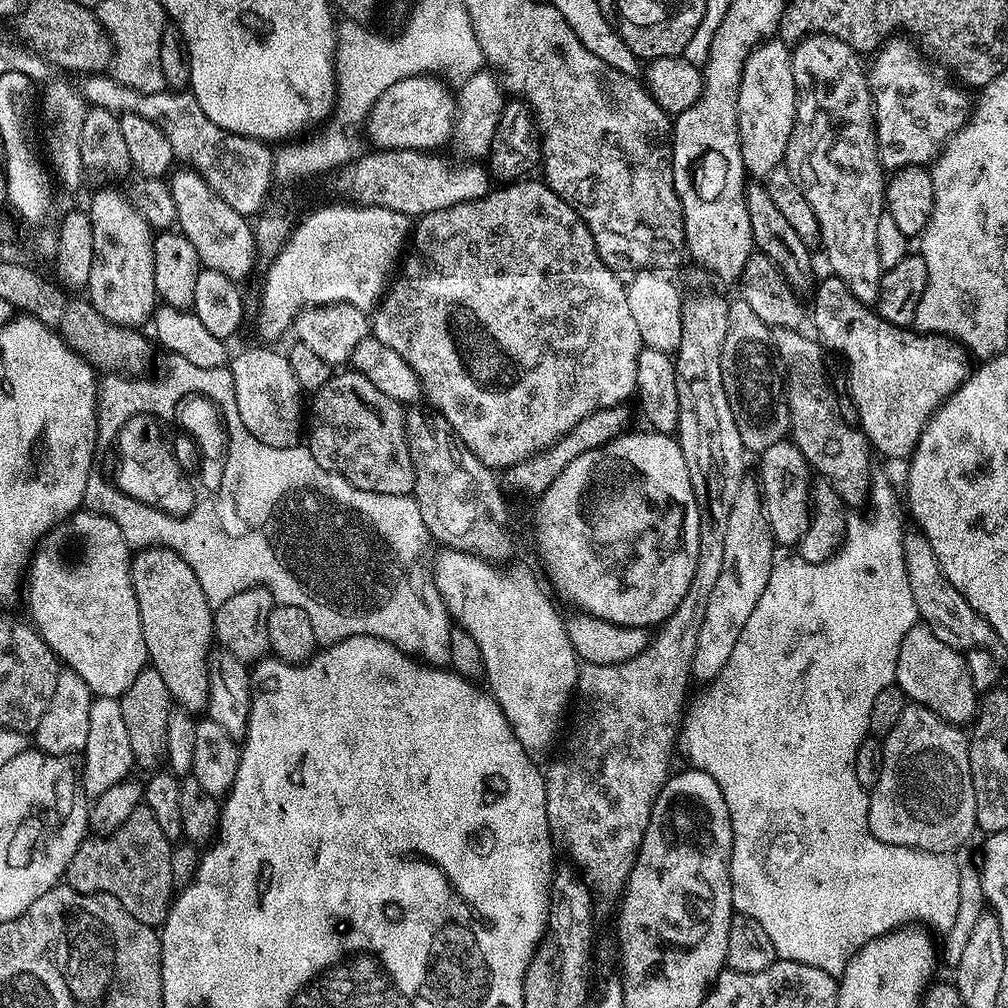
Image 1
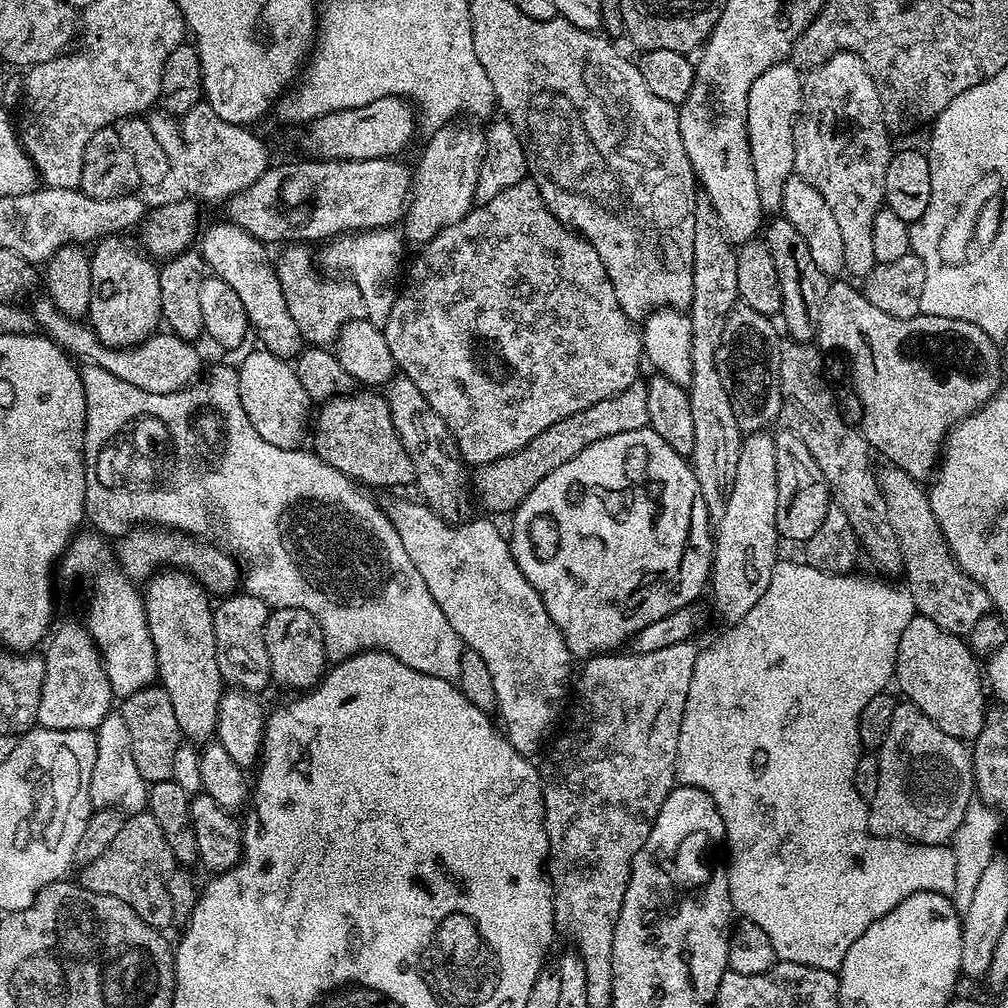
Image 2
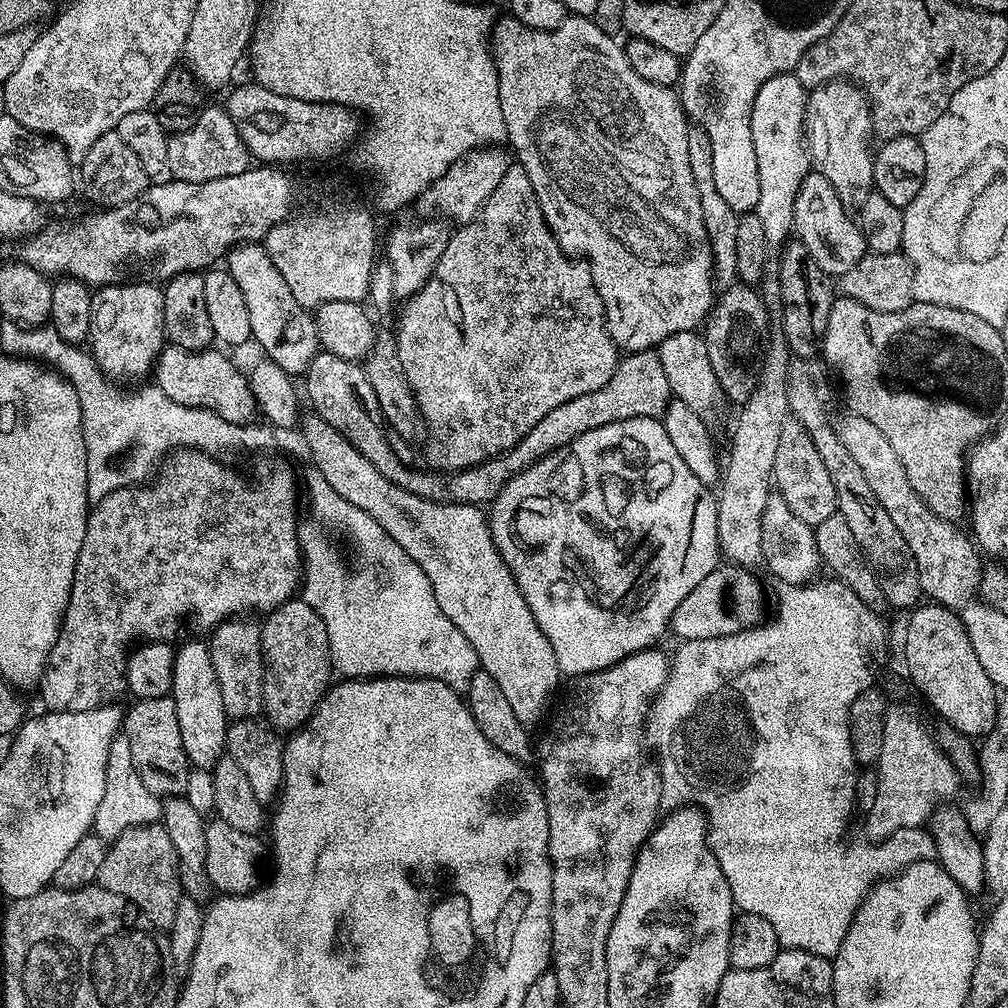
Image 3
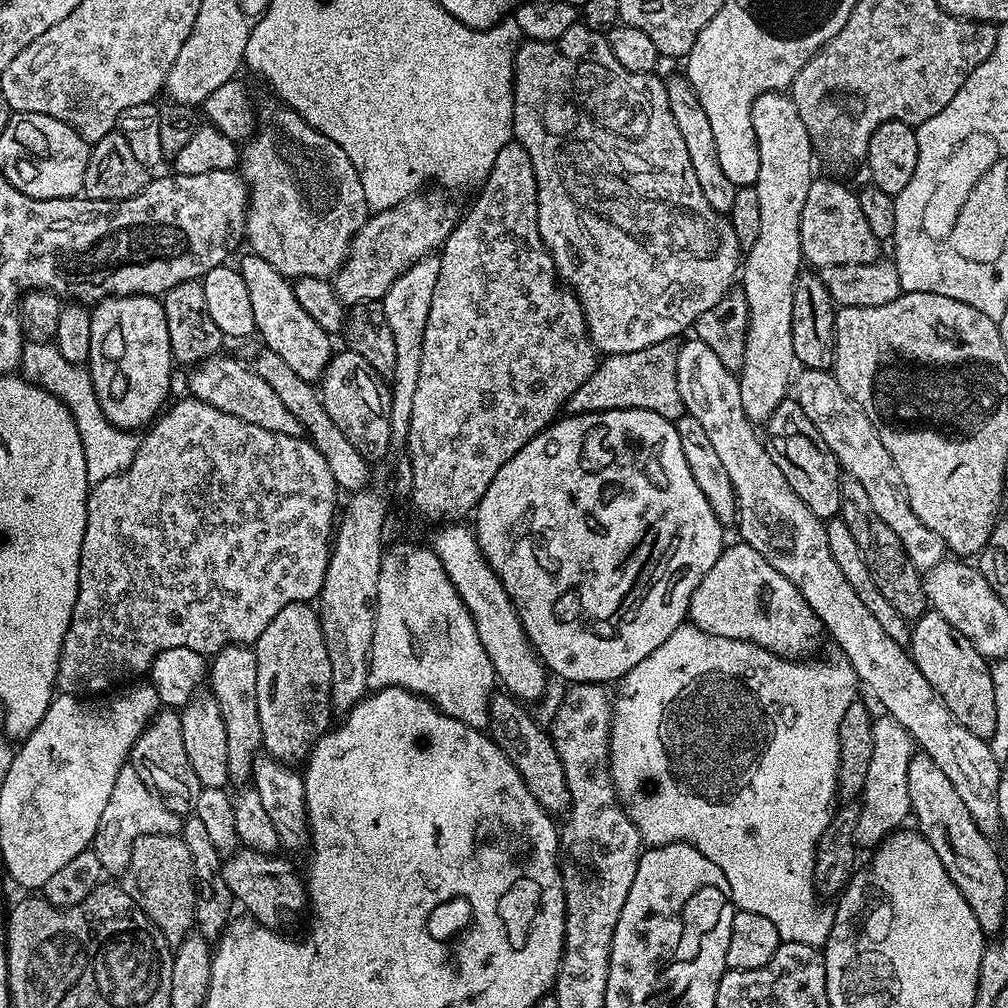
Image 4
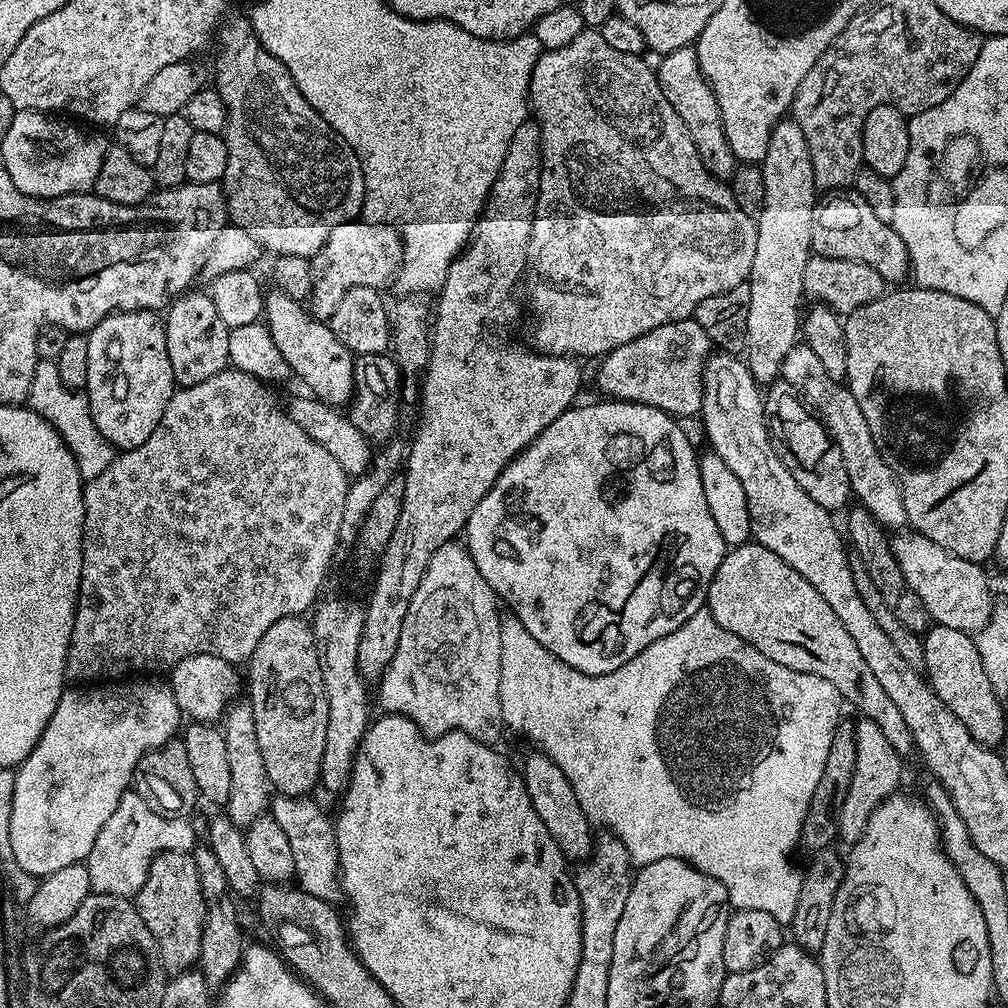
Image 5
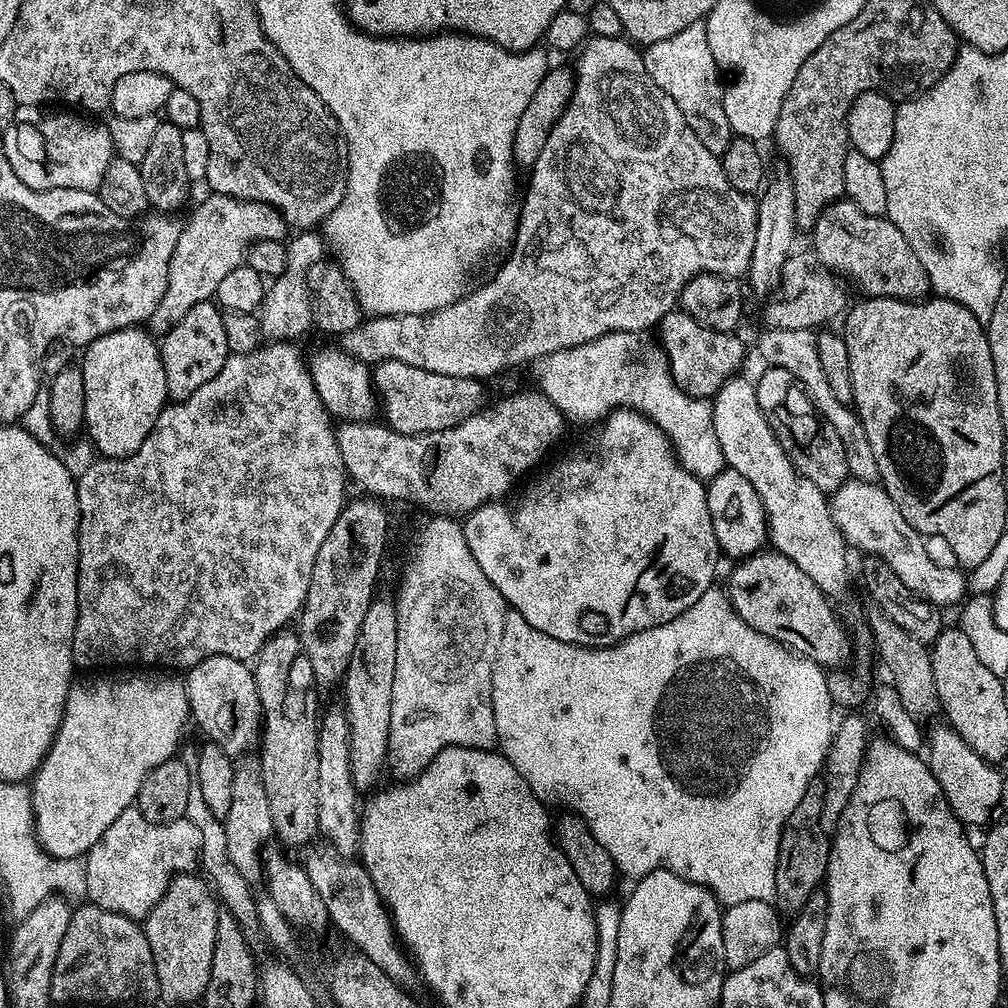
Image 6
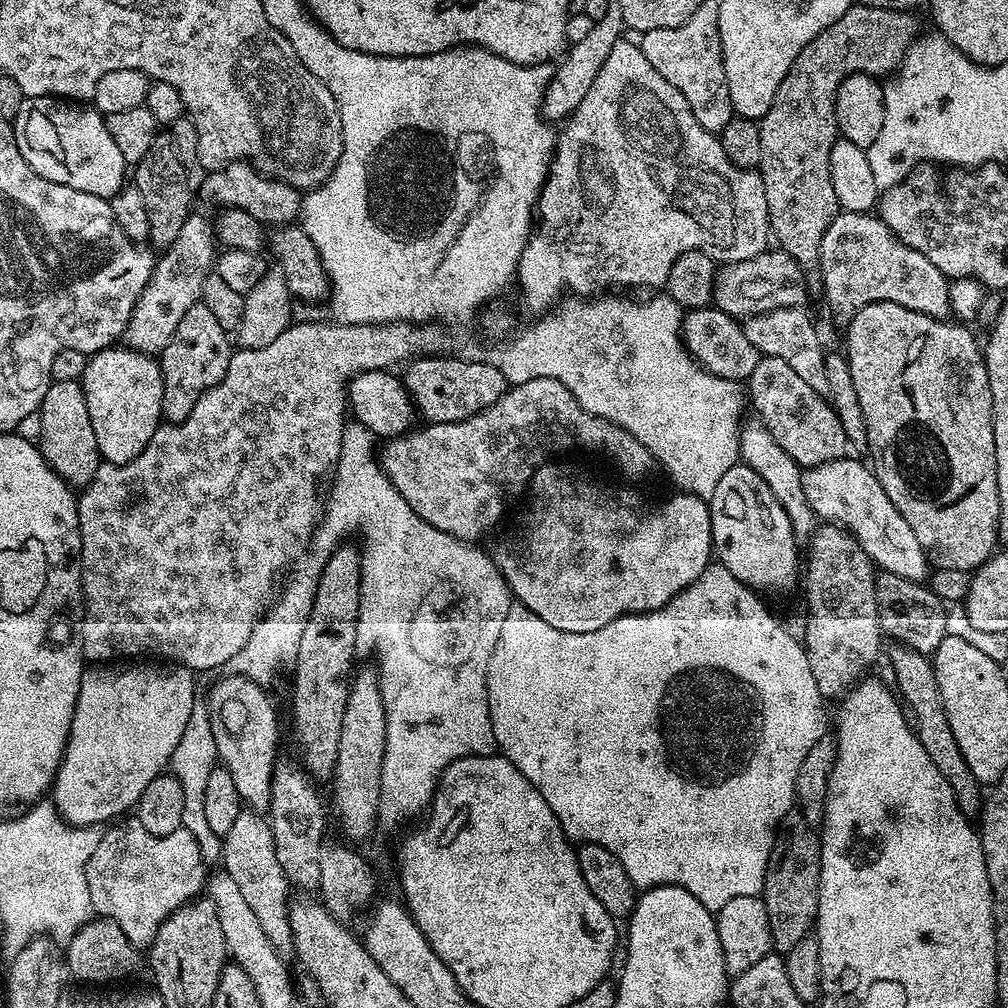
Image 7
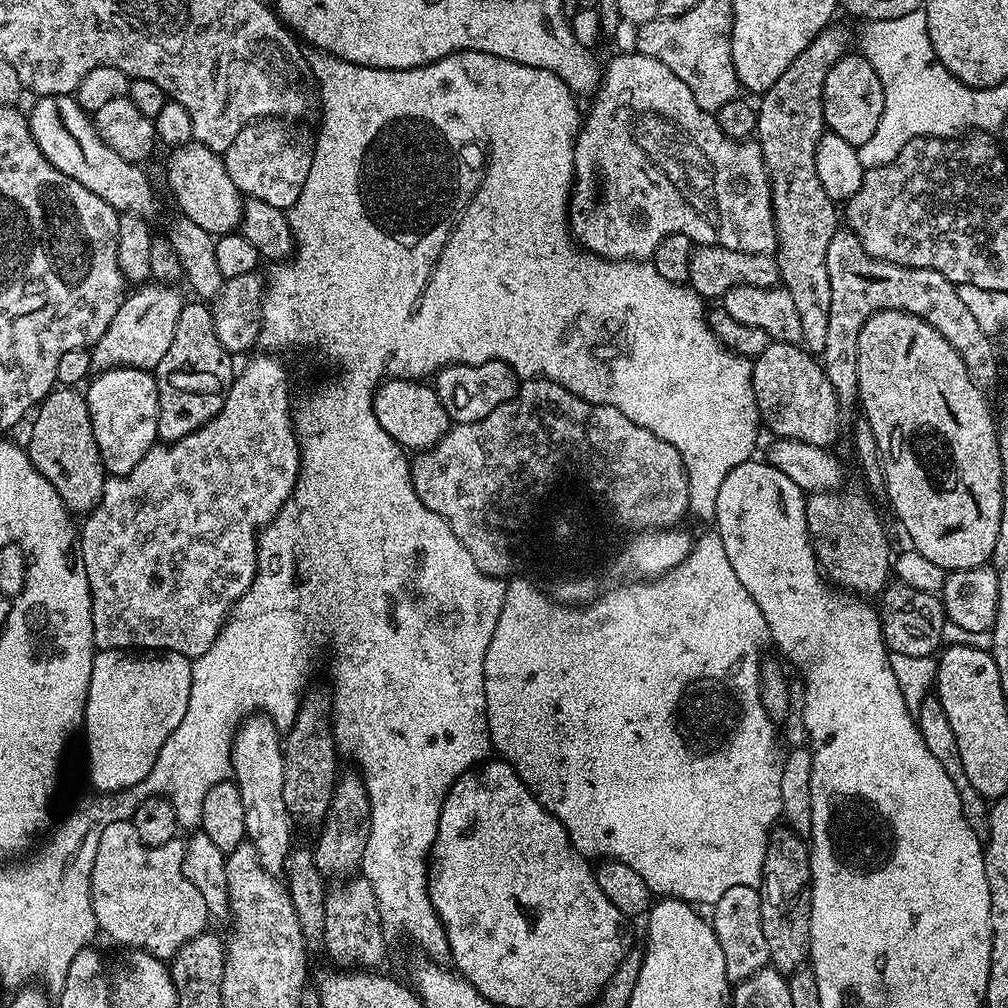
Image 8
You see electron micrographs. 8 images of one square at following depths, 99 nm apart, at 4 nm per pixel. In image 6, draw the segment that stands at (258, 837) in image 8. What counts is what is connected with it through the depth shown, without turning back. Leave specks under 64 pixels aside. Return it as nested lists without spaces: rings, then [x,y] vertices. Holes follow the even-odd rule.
[[[211,656],[187,669],[184,680],[188,710],[193,725],[205,732],[207,739],[233,758],[243,757],[257,747],[262,731],[260,699],[256,673],[245,661],[225,656]]]

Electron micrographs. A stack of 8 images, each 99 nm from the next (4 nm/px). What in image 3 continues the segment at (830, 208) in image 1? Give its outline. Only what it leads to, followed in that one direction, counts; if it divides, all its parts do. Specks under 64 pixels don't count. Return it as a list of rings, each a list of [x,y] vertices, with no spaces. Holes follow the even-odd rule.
[[[841,78],[832,80],[829,84],[819,84],[816,88],[808,92],[808,105],[804,108],[804,134],[806,137],[806,147],[810,157],[810,164],[815,171],[822,174],[822,178],[826,178],[826,182],[830,182],[830,186],[834,186],[834,190],[838,194],[838,198],[844,203],[844,207],[849,210],[858,210],[862,206],[862,202],[866,202],[868,193],[873,191],[874,185],[872,179],[874,178],[874,166],[872,165],[872,157],[874,155],[873,145],[868,145],[871,140],[874,140],[874,133],[872,131],[872,107],[868,105],[868,97],[864,95],[863,88],[859,84],[847,79]]]

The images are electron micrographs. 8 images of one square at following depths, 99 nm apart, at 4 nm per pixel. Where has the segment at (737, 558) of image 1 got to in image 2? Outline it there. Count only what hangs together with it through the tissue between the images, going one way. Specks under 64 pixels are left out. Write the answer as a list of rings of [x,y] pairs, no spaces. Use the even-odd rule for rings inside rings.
[[[767,431],[754,432],[743,437],[738,454],[738,470],[734,470],[734,486],[726,502],[726,514],[714,528],[710,592],[720,616],[729,625],[737,624],[754,602],[766,594],[770,574],[778,553],[776,543],[782,537],[776,528],[778,514],[778,478],[776,477],[776,441]]]

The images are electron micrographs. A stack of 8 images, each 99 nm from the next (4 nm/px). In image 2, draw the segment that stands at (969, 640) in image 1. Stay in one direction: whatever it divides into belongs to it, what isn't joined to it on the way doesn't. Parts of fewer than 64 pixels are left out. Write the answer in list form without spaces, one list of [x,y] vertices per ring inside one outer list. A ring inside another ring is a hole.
[[[884,466],[884,469],[881,467],[878,479],[882,494],[886,498],[886,514],[890,514],[890,526],[894,526],[894,534],[902,546],[904,579],[906,578],[904,582],[908,593],[911,594],[917,613],[935,621],[938,626],[942,626],[942,630],[946,630],[950,634],[961,638],[967,637],[974,630],[974,626],[978,626],[978,622],[984,616],[989,615],[988,592],[981,584],[974,582],[970,576],[967,576],[956,563],[952,551],[948,548],[948,542],[942,534],[940,523],[934,518],[934,510],[930,506],[928,493],[922,487],[921,481],[906,474],[906,470],[891,466]]]

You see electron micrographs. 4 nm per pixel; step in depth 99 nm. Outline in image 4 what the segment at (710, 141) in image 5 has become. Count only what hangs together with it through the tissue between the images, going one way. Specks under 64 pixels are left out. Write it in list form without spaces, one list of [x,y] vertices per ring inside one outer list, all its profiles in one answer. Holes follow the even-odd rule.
[[[684,74],[667,77],[666,87],[670,114],[674,114],[674,122],[682,134],[682,139],[686,141],[686,154],[690,154],[690,166],[694,166],[694,175],[698,178],[698,186],[702,186],[702,194],[706,194],[706,200],[710,202],[710,206],[714,206],[714,210],[731,213],[737,187],[730,182],[730,178],[726,178],[726,174],[722,174],[722,162],[718,160],[718,145],[714,142],[710,118],[706,118],[706,110],[702,108],[698,94]]]

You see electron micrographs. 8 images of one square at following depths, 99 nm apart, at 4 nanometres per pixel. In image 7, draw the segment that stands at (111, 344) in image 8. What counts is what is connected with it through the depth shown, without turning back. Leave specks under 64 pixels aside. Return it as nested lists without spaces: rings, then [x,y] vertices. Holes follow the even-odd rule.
[[[198,210],[193,211],[183,223],[178,238],[155,261],[152,278],[146,290],[142,290],[124,331],[123,343],[136,352],[163,352],[170,338],[174,338],[174,330],[178,330],[178,322],[182,322],[186,310],[201,303],[202,286],[213,271],[217,255],[218,241],[214,235],[213,221],[208,221]]]

